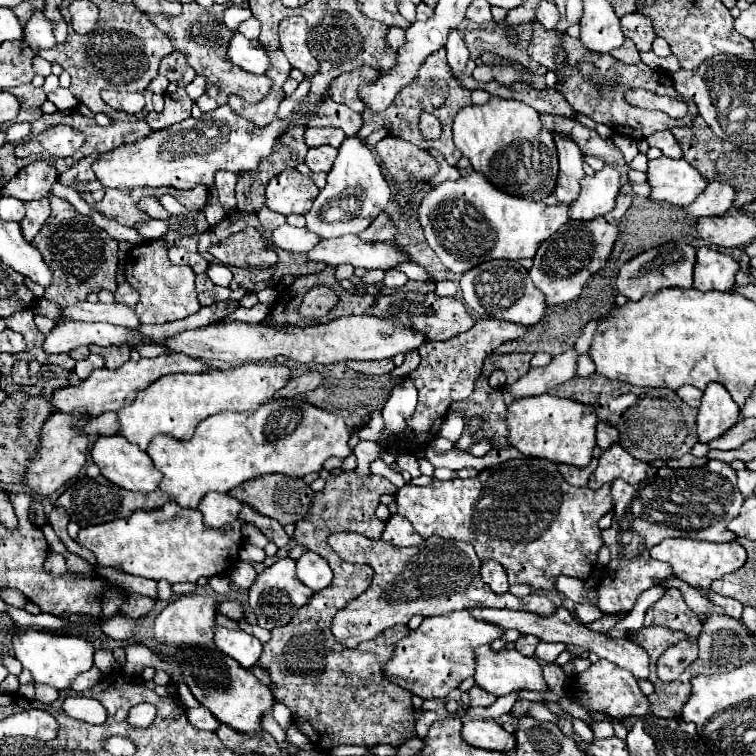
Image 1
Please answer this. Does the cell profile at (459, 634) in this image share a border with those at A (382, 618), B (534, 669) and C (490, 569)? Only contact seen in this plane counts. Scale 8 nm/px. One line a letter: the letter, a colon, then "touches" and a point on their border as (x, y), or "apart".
A: touches (446, 613)
B: touches (474, 656)
C: apart

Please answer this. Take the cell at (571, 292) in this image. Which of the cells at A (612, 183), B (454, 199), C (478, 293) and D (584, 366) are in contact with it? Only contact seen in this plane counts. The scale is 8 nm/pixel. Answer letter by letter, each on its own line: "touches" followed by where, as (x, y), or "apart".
A: touches (586, 220)
B: touches (548, 238)
C: touches (537, 288)
D: apart

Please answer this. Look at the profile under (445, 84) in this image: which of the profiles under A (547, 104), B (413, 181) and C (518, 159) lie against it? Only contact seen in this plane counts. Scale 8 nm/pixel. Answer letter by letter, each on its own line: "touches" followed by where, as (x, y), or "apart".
A: touches (461, 83)
B: touches (398, 137)
C: touches (451, 130)

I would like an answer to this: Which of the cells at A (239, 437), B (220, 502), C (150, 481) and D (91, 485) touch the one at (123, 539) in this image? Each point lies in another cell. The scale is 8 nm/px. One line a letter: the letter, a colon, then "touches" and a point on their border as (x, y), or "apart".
A: touches (184, 507)
B: touches (213, 527)
C: apart
D: touches (126, 517)

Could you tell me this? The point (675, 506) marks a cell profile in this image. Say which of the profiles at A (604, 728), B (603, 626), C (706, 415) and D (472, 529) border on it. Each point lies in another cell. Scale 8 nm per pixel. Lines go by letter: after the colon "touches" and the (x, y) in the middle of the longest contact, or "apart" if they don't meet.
A: apart
B: touches (610, 612)
C: apart
D: touches (611, 497)

